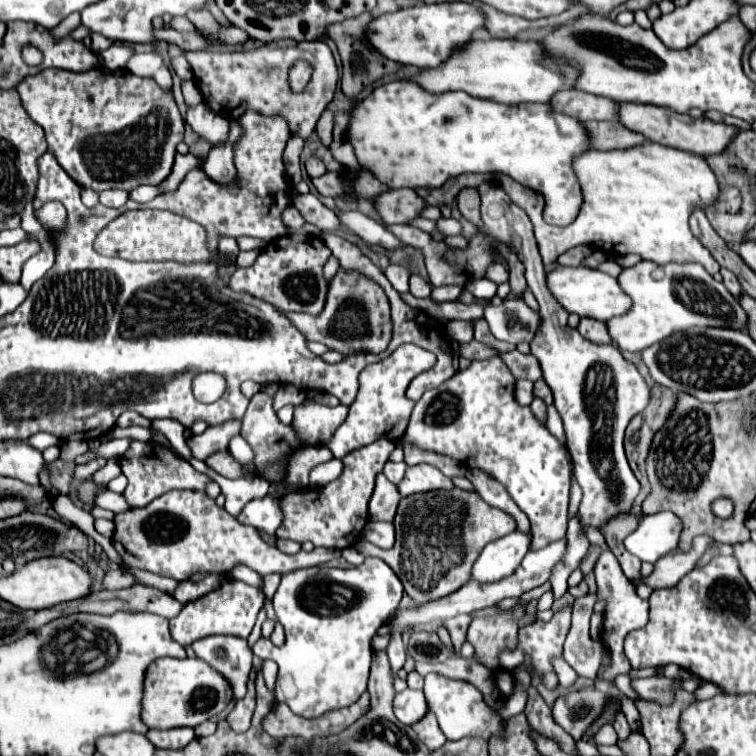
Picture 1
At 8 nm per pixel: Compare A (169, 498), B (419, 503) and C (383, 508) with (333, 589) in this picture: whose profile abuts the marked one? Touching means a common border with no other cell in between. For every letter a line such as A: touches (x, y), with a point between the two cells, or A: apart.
A: touches (305, 568)
B: touches (389, 567)
C: apart

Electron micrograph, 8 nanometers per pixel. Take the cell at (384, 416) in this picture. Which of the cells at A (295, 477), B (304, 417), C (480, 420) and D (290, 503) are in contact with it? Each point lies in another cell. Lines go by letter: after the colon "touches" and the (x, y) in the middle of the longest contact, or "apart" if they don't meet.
A: touches (328, 449)
B: touches (338, 427)
C: touches (407, 422)
D: touches (367, 444)

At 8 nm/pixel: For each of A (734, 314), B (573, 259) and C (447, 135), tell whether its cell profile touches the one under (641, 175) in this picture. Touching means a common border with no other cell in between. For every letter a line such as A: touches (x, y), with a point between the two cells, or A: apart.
A: touches (679, 262)
B: touches (574, 247)
C: touches (543, 194)

